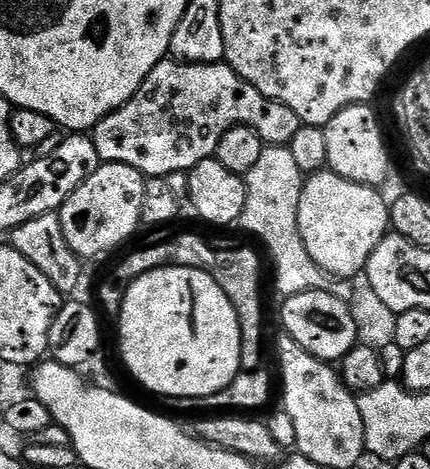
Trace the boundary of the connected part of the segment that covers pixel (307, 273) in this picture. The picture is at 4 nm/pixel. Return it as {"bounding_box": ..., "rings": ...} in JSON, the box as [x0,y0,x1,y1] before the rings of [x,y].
{"bounding_box":[240,146,348,301],"rings":[[[266,146],[263,154],[259,154],[259,162],[246,172],[247,206],[243,206],[240,227],[245,227],[253,236],[258,236],[265,243],[269,256],[273,259],[273,268],[277,271],[277,288],[284,294],[294,292],[330,292],[340,300],[348,301],[348,283],[334,282],[307,254],[307,246],[303,246],[303,238],[299,234],[299,198],[303,173],[295,163],[289,147],[275,148]]]}

